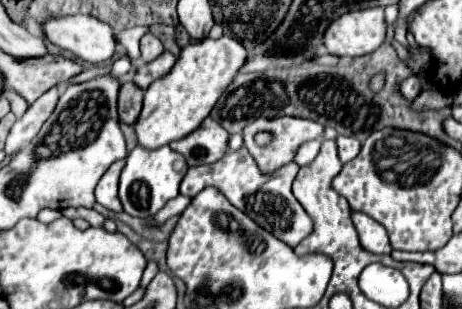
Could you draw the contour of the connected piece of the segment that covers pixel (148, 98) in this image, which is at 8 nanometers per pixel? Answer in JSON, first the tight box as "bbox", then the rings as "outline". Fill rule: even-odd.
{"bbox":[134,36,248,150],"outline":[[[222,36],[218,40],[204,38],[202,42],[190,42],[184,46],[174,68],[152,82],[144,94],[142,114],[134,124],[138,144],[154,150],[194,132],[204,118],[208,118],[218,98],[236,78],[238,70],[246,64],[246,56],[248,54],[242,44],[230,36]]]}

